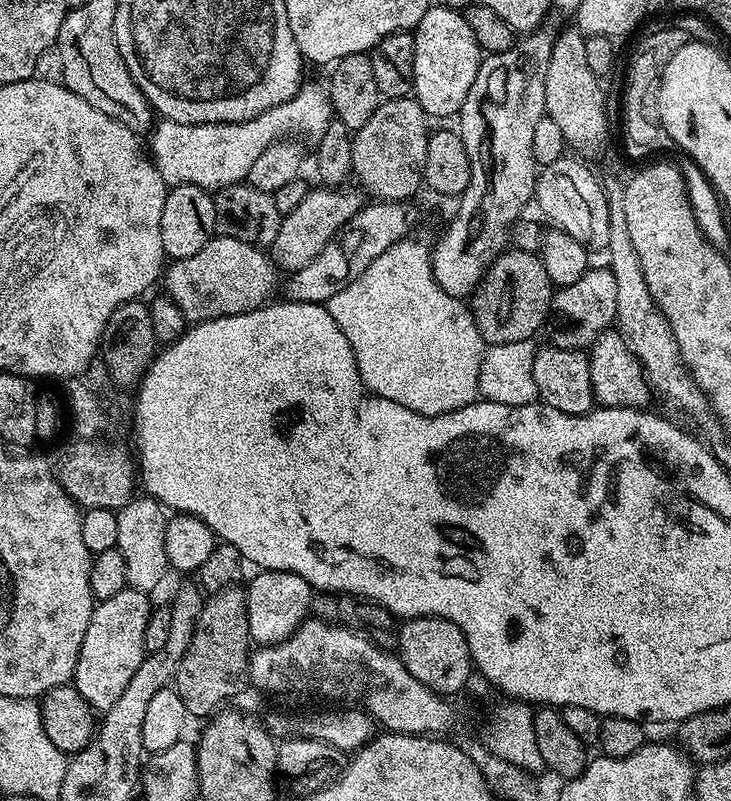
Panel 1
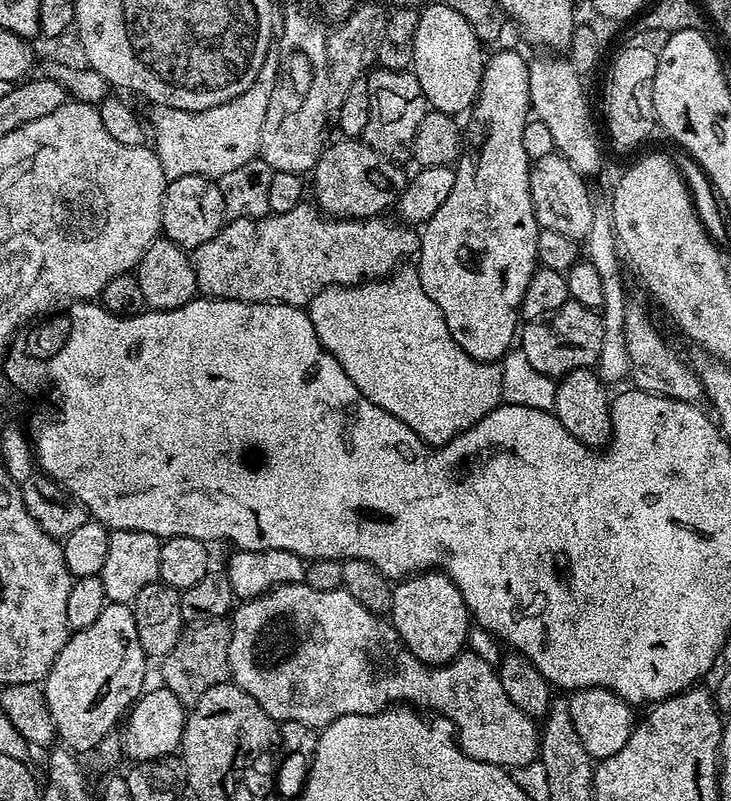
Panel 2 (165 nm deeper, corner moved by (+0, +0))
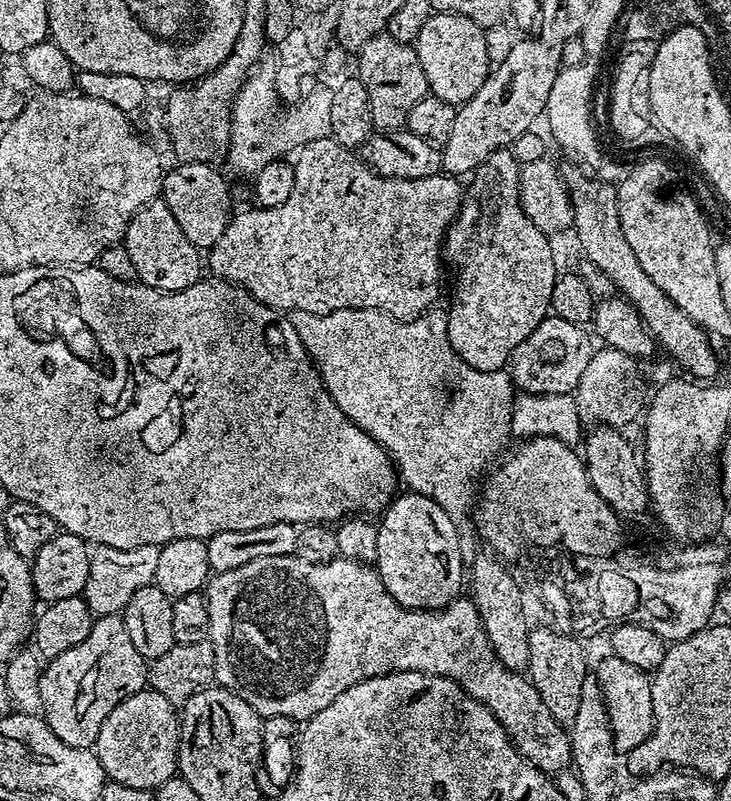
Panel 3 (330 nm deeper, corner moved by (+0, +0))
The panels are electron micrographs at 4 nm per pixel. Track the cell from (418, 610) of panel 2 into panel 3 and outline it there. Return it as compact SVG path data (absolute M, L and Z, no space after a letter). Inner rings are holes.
M404 490L393 499L392 503L388 505L378 520L378 554L376 555L374 567L376 573L382 578L382 586L388 591L390 598L394 598L394 602L398 602L403 608L435 612L448 607L448 605L453 604L455 600L461 599L463 592L460 591L462 591L463 588L465 591L466 588L466 556L464 560L464 552L460 549L460 532L456 528L459 528L457 521L452 520L450 514L446 514L446 510L442 510L442 506L438 506L438 502L434 502L422 494L411 490Z

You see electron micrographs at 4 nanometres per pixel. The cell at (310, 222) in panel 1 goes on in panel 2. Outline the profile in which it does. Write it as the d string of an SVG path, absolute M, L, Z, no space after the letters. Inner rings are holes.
M340 138L337 144L329 143L323 149L310 176L310 188L316 191L314 203L325 216L338 220L366 220L379 217L388 207L395 205L400 199L400 193L406 190L410 179L409 173L404 173L399 163L393 162L387 156L378 154L369 144L360 138Z

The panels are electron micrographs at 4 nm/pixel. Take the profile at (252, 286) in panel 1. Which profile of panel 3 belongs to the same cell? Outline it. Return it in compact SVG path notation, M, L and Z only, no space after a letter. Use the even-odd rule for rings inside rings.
M331 135L310 141L299 149L295 157L296 181L290 198L282 202L282 206L262 208L251 206L245 212L237 211L229 220L222 238L214 242L214 246L207 253L206 264L212 267L213 277L227 280L229 284L236 284L245 288L258 302L275 308L284 314L291 314L298 310L306 310L310 314L330 314L334 310L347 308L378 308L390 314L395 320L413 320L428 311L437 303L440 296L440 266L442 268L442 245L444 236L456 216L460 212L462 195L460 196L461 181L455 176L441 174L430 178L394 178L393 176L379 176L370 165L364 163L353 149L343 148L333 140Z

